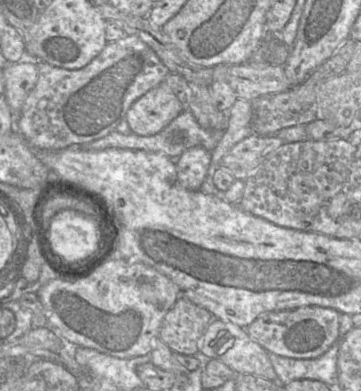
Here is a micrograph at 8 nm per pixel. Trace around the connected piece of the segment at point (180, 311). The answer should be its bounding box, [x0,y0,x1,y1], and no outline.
[158,297,213,354]

